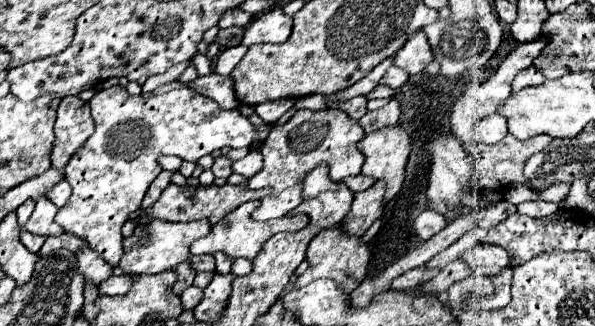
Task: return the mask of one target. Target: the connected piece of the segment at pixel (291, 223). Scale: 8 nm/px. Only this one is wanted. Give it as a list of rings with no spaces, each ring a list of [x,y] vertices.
[[[247,201],[245,205],[239,205],[235,211],[231,211],[229,215],[225,215],[225,219],[221,219],[211,231],[207,237],[203,239],[197,239],[193,245],[191,245],[191,253],[193,255],[203,255],[203,253],[217,253],[217,251],[223,251],[225,255],[229,255],[231,259],[237,259],[237,257],[245,257],[245,259],[253,259],[257,257],[257,253],[261,251],[261,245],[265,245],[265,241],[269,241],[269,237],[273,237],[275,233],[281,233],[281,231],[287,231],[287,233],[295,233],[299,229],[303,229],[307,223],[309,223],[309,217],[305,213],[299,213],[299,215],[285,215],[281,219],[271,219],[271,221],[255,221],[251,217],[251,213],[257,209],[259,201]]]

